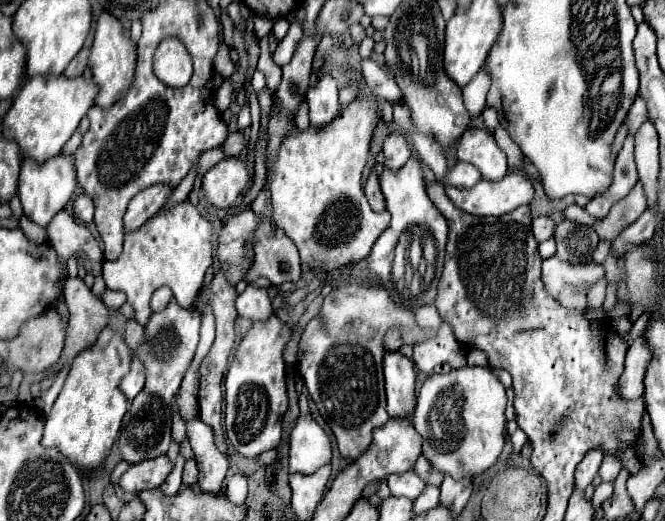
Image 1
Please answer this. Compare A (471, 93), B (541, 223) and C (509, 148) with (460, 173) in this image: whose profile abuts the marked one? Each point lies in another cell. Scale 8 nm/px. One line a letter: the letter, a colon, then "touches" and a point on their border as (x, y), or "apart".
A: apart
B: apart
C: apart

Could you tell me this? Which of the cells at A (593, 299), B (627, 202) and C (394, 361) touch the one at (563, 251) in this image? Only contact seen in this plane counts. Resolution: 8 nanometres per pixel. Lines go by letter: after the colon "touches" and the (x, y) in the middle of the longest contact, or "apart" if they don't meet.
A: apart
B: touches (595, 232)
C: apart

